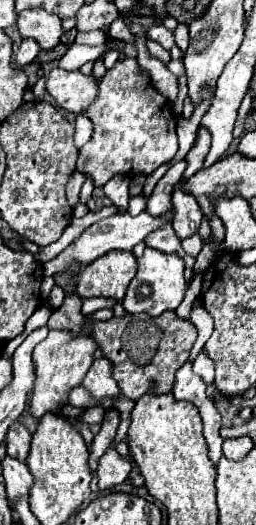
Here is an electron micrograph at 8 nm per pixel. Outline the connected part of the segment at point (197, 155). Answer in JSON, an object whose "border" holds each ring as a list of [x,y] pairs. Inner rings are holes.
{"border":[[[200,127],[200,129],[198,129],[196,143],[192,145],[190,153],[186,155],[186,163],[188,163],[188,167],[186,167],[184,175],[182,175],[182,181],[190,179],[190,177],[192,177],[192,175],[202,167],[204,157],[206,157],[206,153],[208,153],[208,151],[210,151],[210,133],[208,133],[208,131],[204,131],[204,127]]]}

